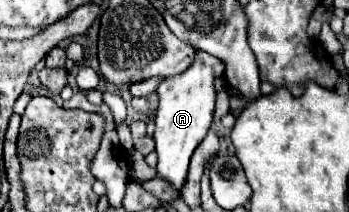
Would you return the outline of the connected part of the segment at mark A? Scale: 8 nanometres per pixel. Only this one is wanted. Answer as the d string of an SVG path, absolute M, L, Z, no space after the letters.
M196 50L196 60L194 64L178 74L164 78L158 88L158 112L156 112L156 152L158 152L158 164L156 172L160 178L164 178L178 194L182 192L182 186L186 184L188 176L188 162L194 152L194 148L202 142L206 136L210 124L212 124L212 114L214 114L214 102L216 102L216 90L214 90L214 78L224 74L224 64L222 60Z

